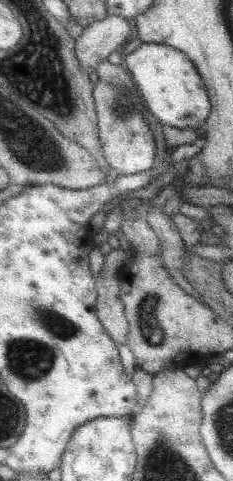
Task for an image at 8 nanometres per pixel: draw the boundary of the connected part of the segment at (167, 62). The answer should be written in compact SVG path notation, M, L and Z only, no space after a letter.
M143 42L132 53L123 55L122 60L131 73L146 108L162 125L201 131L210 116L212 102L208 99L200 73L184 52L166 44Z

